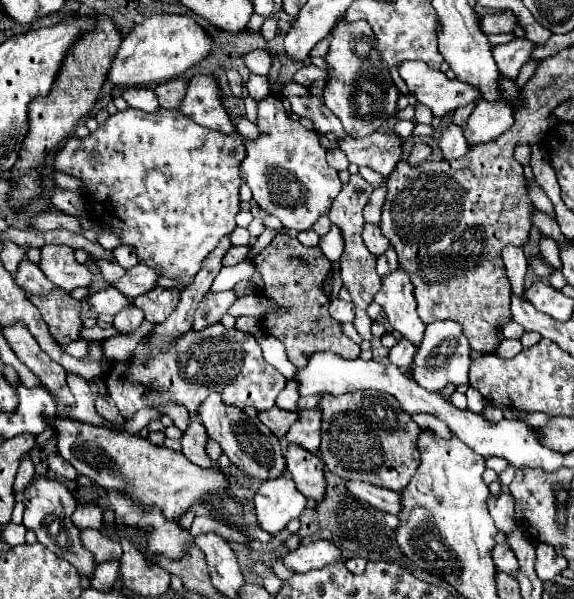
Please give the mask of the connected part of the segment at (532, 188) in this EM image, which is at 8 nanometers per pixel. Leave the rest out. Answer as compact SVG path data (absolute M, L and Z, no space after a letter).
M528 181L528 193L530 193L530 199L532 199L532 203L534 203L534 207L536 207L536 209L540 209L542 213L548 213L552 219L556 219L552 201L546 197L546 193L544 193L538 185L534 185L534 183L530 183L530 181Z

